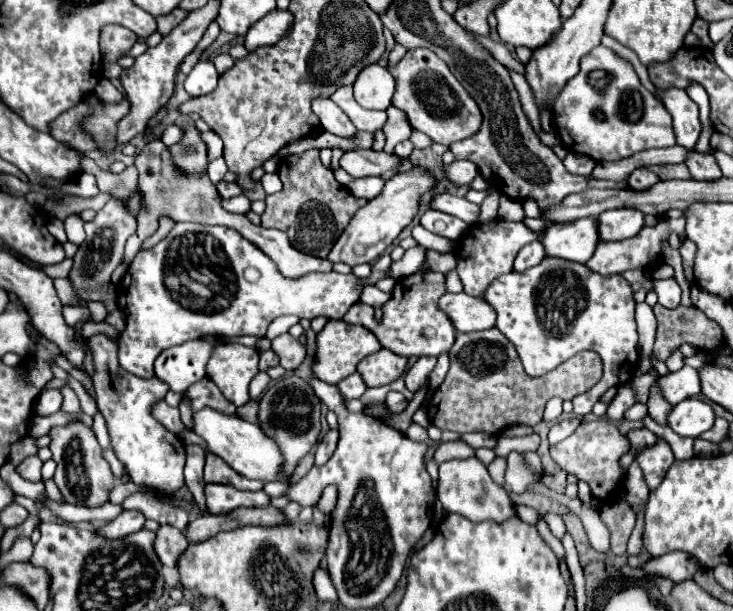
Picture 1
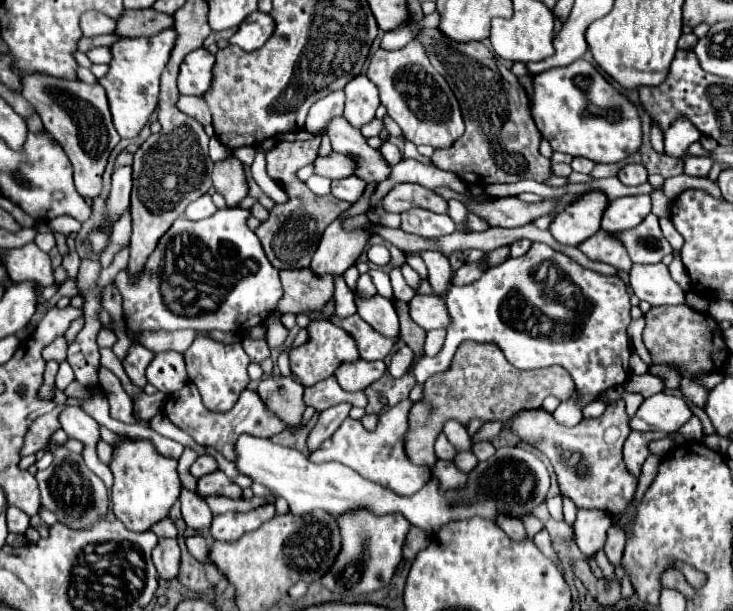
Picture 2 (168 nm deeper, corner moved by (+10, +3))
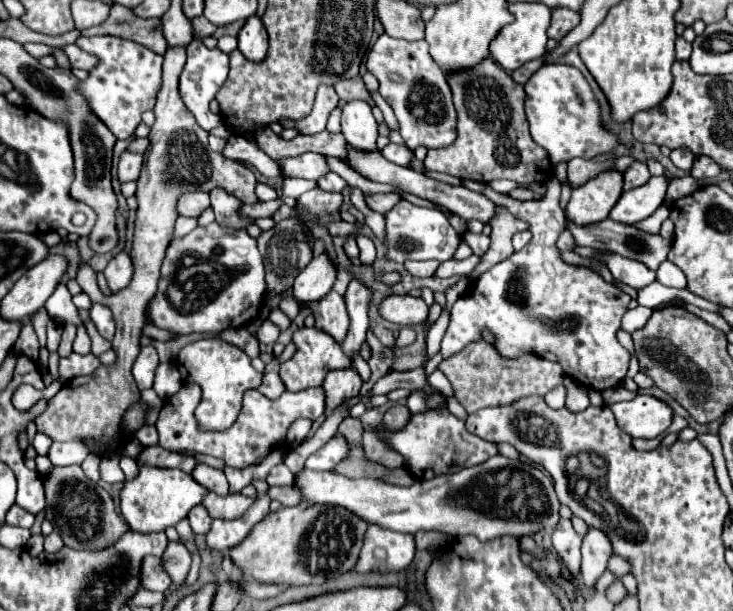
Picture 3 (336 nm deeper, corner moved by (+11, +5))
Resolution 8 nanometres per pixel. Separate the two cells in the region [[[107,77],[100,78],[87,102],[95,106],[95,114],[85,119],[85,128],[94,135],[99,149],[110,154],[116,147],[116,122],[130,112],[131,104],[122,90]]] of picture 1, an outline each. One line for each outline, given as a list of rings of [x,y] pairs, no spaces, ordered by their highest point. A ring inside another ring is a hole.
[[[107,77],[100,78],[98,85],[94,88],[94,94],[99,97],[101,102],[120,103],[125,98],[122,90],[119,90]]]
[[[94,93],[86,100],[95,106],[95,114],[85,119],[85,128],[94,135],[101,152],[110,154],[117,147],[116,122],[130,112],[130,101],[124,98],[120,103],[103,103]]]

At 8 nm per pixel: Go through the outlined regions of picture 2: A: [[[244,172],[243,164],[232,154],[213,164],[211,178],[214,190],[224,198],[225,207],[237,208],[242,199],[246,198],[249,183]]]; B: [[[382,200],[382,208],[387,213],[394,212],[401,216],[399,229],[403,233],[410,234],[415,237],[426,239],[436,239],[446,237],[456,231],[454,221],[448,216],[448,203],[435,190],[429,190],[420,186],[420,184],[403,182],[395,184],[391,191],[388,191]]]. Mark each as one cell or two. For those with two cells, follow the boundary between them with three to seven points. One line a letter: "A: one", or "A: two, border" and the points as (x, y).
A: one
B: two, border (446, 213), (416, 206), (409, 207), (399, 214)

